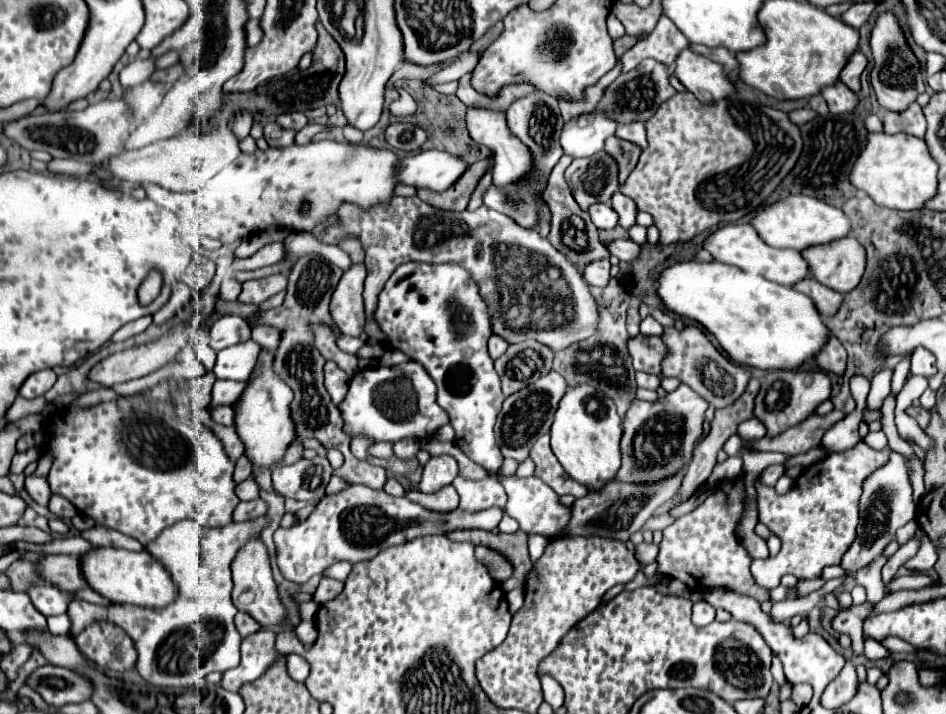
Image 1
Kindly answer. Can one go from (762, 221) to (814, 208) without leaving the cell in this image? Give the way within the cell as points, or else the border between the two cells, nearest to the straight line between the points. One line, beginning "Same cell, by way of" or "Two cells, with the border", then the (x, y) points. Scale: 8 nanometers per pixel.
Same cell, by way of (776, 227)

